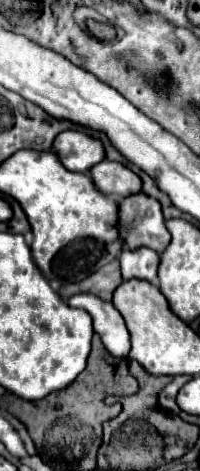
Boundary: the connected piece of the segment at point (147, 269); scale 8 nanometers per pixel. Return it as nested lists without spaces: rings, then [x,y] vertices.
[[[134,249],[122,251],[120,267],[124,279],[146,279],[150,283],[158,283],[158,263],[160,255],[152,249]]]

